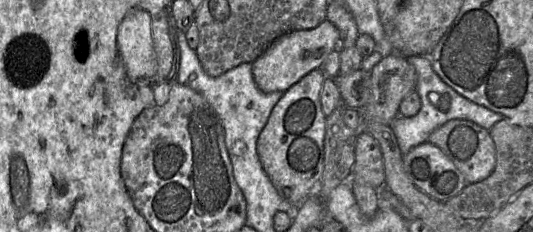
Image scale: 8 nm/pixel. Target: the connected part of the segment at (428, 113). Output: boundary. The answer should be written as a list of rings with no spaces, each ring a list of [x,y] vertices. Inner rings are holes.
[[[409,56],[407,57],[407,61],[417,72],[416,91],[421,100],[421,108],[419,112],[412,117],[396,116],[390,124],[402,155],[407,154],[411,149],[421,143],[427,142],[430,134],[434,130],[451,119],[469,120],[487,130],[490,130],[497,122],[505,119],[503,115],[470,101],[447,85],[433,69],[428,56]]]

